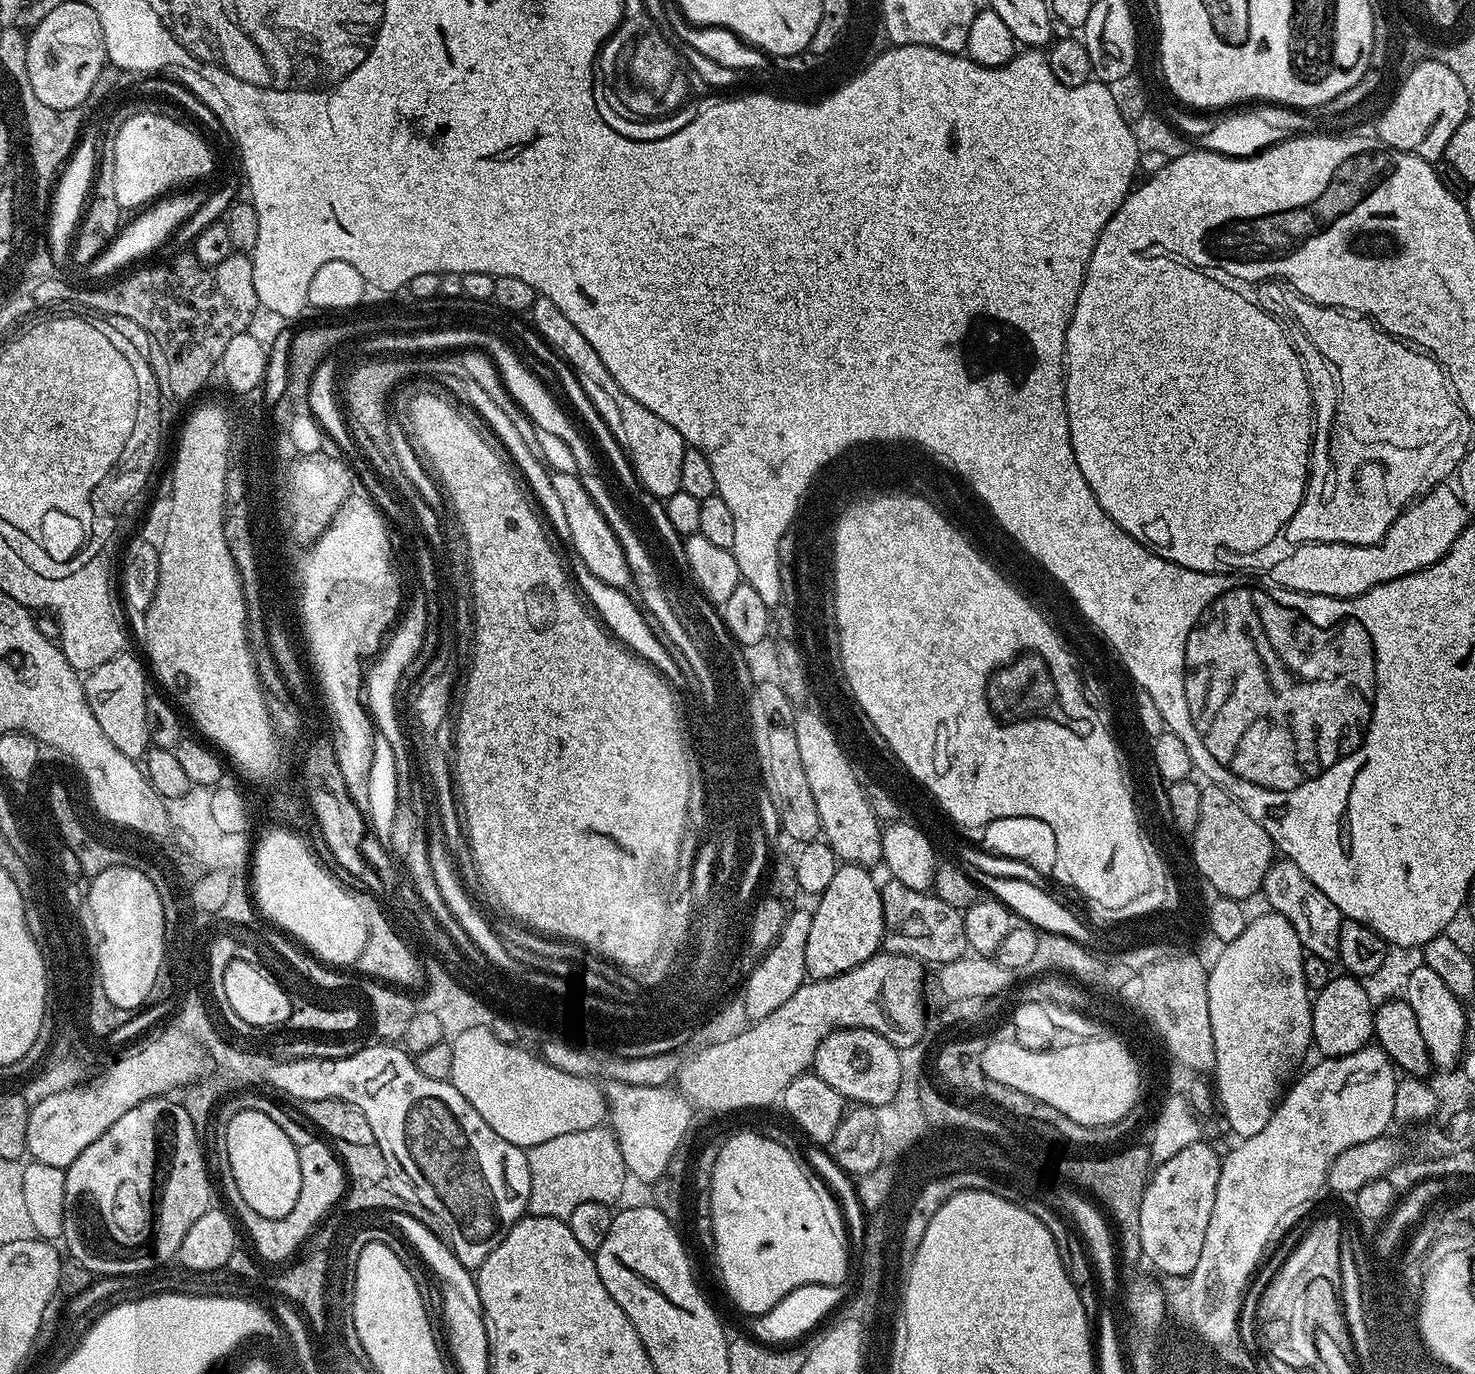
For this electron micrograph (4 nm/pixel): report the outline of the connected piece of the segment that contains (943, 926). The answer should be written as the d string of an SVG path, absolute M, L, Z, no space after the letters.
M891 878L885 879L880 884L880 897L882 898L882 910L884 911L884 943L885 953L893 956L909 956L914 962L929 960L935 966L953 964L956 960L965 959L970 949L966 942L966 922L963 911L954 906L946 906L942 898L928 892L910 890L910 886L902 886L902 882Z

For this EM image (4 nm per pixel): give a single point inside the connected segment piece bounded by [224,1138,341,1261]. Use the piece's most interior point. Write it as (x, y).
(274, 1238)

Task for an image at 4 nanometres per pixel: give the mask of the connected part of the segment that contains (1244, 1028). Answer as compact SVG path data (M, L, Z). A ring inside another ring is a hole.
M1273 910L1266 912L1257 920L1249 919L1246 930L1242 930L1234 942L1219 949L1220 957L1210 964L1208 974L1210 1030L1214 1034L1216 1055L1214 1088L1222 1114L1224 1110L1229 1126L1240 1138L1258 1134L1258 1130L1270 1122L1286 1085L1293 1079L1292 1071L1303 1062L1308 1048L1310 1052L1313 1047L1312 1000L1304 977L1305 948L1286 917Z

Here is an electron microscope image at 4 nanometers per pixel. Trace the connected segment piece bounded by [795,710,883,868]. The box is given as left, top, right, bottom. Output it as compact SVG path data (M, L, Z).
M802 710L797 713L795 720L795 737L797 739L798 750L801 755L801 763L803 766L803 770L806 773L806 780L809 783L811 794L814 795L815 805L818 808L821 833L825 838L825 841L831 846L831 849L834 850L839 861L842 861L843 863L858 864L867 868L872 868L874 867L873 865L875 863L878 864L883 859L883 852L881 850L882 826L879 817L876 817L873 814L873 808L870 806L868 802L865 787L863 786L863 783L860 784L859 780L855 777L856 774L850 764L852 763L851 757L848 755L846 751L844 751L841 742L839 741L838 737L836 737L835 730L832 729L828 720L819 711L816 711L817 713L808 711L809 710Z

